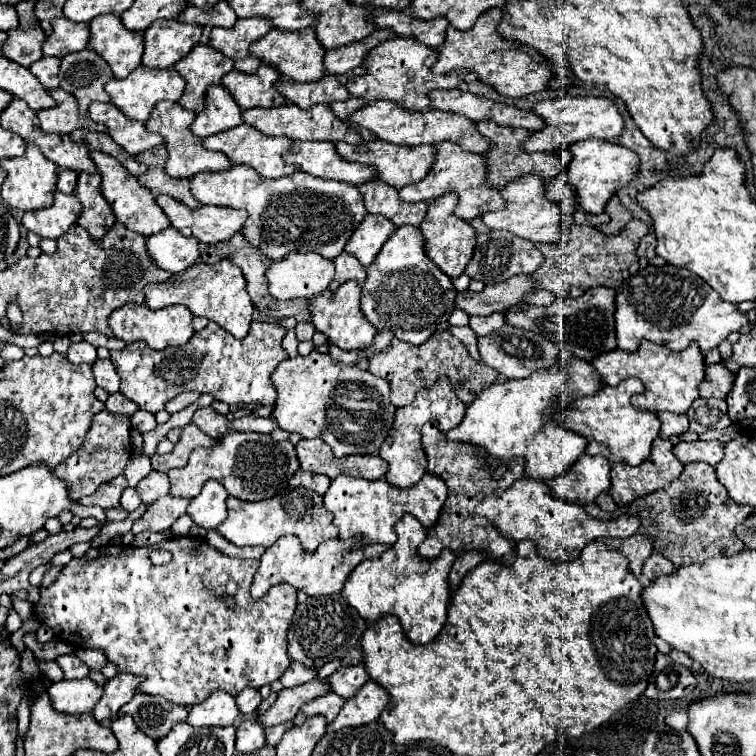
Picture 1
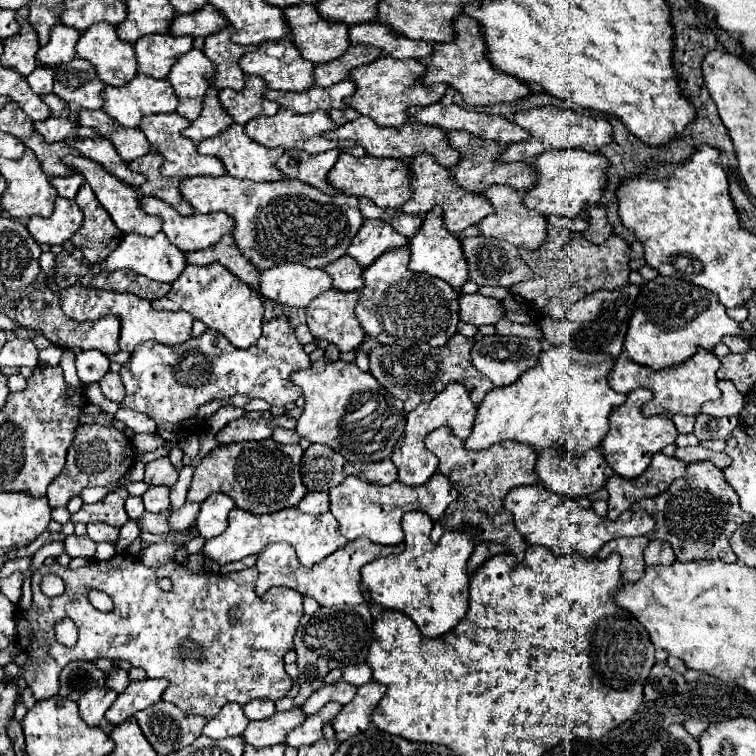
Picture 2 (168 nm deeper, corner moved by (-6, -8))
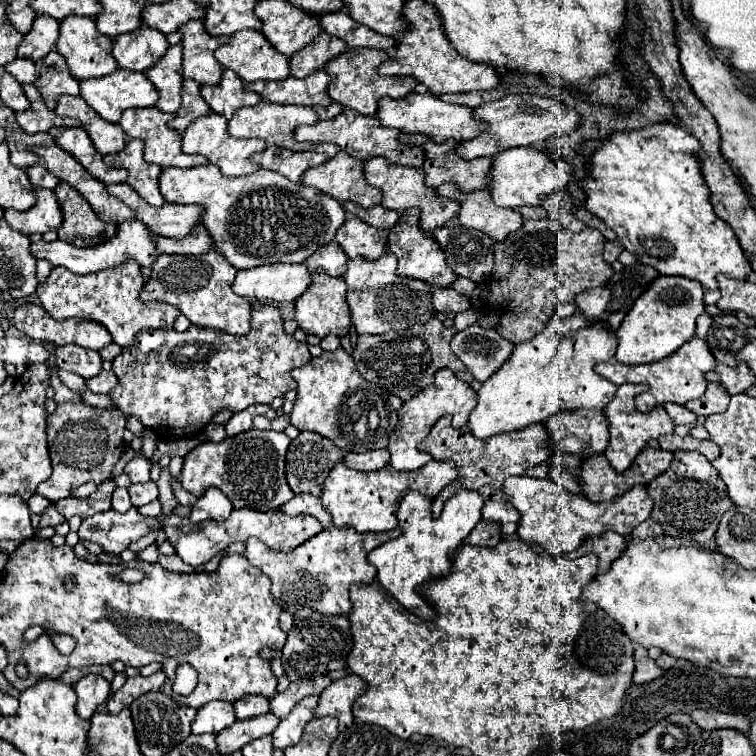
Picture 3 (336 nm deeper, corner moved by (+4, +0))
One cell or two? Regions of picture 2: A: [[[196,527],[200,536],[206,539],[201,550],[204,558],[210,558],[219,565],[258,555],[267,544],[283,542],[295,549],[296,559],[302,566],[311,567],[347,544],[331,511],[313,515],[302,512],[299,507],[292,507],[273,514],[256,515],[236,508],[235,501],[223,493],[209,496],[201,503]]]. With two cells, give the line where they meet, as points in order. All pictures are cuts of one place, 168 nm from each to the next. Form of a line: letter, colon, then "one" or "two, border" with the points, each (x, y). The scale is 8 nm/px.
A: two, border (235, 507), (228, 512), (226, 528), (217, 535), (206, 539)

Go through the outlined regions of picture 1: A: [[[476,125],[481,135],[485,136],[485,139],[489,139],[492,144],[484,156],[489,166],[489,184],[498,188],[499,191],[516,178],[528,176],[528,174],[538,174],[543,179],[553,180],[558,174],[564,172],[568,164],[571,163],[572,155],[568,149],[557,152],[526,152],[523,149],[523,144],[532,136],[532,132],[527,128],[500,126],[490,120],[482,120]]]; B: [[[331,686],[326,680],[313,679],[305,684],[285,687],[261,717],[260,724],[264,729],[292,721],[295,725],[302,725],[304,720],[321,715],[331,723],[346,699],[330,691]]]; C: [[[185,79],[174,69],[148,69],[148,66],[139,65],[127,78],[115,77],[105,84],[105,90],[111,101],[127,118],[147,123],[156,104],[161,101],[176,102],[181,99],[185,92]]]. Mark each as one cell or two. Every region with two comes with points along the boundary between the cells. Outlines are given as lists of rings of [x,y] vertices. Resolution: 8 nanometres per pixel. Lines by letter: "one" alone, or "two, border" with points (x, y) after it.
A: one
B: two, border (330, 691), (309, 699), (298, 710), (292, 721)
C: one

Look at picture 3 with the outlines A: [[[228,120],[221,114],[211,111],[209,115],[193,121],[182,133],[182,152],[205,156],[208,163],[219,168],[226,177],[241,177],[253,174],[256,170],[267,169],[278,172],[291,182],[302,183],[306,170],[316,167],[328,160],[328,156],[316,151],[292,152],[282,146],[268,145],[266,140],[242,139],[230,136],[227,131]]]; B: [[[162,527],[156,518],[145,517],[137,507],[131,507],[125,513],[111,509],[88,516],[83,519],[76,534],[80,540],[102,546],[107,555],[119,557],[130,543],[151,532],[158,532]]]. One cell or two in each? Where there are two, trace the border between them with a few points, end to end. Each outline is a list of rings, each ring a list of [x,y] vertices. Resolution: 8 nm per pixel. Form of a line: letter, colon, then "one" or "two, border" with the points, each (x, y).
A: two, border (267, 144), (251, 158), (260, 168)
B: one

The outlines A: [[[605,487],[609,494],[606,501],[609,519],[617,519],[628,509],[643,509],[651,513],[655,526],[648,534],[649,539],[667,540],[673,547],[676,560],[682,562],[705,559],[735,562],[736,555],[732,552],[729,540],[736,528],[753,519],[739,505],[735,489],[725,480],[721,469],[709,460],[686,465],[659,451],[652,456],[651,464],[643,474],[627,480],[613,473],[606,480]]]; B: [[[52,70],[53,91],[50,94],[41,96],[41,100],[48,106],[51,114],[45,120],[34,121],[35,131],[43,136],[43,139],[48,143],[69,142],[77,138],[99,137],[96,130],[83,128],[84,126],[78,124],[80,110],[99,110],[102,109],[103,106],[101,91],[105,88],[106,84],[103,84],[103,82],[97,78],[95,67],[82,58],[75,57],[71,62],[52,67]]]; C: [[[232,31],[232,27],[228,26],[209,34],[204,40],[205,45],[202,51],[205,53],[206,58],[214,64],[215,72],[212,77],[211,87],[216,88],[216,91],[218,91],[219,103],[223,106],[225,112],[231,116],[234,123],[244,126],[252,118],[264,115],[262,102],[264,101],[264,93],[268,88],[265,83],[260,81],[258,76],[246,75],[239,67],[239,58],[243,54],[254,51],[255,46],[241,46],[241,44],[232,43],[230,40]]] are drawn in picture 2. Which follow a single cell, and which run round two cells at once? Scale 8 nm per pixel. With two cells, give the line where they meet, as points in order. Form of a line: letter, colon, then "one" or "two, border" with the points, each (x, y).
A: two, border (686, 465), (684, 473), (677, 477), (662, 492), (639, 499), (632, 508)
B: two, border (51, 93), (56, 94), (66, 104), (68, 107), (68, 117), (72, 121), (77, 122)
C: two, border (245, 74), (244, 84), (241, 88), (237, 90), (223, 88), (218, 91)

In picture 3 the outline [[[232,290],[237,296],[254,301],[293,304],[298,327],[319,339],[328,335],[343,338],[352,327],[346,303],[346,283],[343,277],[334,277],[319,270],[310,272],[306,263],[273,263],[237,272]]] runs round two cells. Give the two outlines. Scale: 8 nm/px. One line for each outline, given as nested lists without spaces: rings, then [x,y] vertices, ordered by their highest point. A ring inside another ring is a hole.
[[[273,263],[237,272],[232,290],[254,301],[293,304],[311,284],[306,263]]]
[[[322,270],[312,272],[311,284],[293,305],[296,313],[294,320],[308,335],[317,336],[319,339],[328,335],[335,335],[338,338],[349,335],[352,322],[346,303],[346,283],[343,277],[331,276]]]

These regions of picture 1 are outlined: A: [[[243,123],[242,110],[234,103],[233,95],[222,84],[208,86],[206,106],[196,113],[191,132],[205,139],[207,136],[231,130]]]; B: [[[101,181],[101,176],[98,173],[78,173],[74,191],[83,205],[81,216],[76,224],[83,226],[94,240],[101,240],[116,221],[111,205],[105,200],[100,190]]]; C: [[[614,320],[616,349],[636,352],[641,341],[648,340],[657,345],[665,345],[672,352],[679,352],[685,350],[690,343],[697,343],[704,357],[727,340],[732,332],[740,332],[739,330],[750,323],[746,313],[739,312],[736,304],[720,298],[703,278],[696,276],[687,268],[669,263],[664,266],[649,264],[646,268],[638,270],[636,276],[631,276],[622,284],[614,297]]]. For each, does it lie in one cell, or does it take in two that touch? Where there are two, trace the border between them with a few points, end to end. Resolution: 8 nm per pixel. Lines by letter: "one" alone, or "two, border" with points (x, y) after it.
A: one
B: one
C: one

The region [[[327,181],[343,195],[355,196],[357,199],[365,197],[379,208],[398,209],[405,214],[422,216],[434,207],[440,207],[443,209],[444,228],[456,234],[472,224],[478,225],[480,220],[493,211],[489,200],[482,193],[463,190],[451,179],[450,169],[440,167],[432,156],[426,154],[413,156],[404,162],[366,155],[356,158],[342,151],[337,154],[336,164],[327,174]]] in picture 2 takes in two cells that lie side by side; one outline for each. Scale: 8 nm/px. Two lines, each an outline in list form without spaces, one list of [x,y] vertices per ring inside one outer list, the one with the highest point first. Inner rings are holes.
[[[345,151],[337,154],[335,166],[327,174],[329,185],[336,190],[340,190],[343,195],[355,196],[357,199],[365,197],[376,206],[379,206],[379,208],[398,210],[412,194],[408,185],[408,179],[408,171],[405,170],[404,160],[376,159],[366,155],[356,158]]]
[[[424,154],[406,159],[405,170],[408,171],[408,185],[412,191],[407,202],[400,208],[400,211],[405,212],[405,214],[422,216],[434,207],[440,207],[443,209],[444,228],[448,232],[457,234],[472,224],[478,225],[480,220],[483,220],[493,211],[489,200],[482,196],[482,193],[476,194],[463,190],[451,179],[450,169],[440,167],[440,164],[437,164],[430,155]]]

